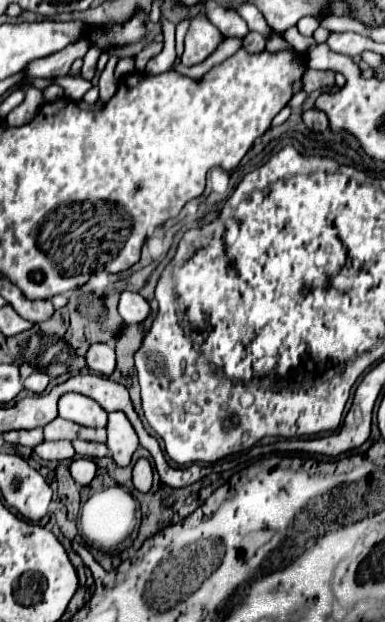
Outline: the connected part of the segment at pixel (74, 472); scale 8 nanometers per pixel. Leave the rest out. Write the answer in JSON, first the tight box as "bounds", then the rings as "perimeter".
{"bounds":[68,459,96,485],"perimeter":[[[74,459],[68,469],[74,481],[80,485],[88,485],[96,475],[96,463],[92,459]]]}

